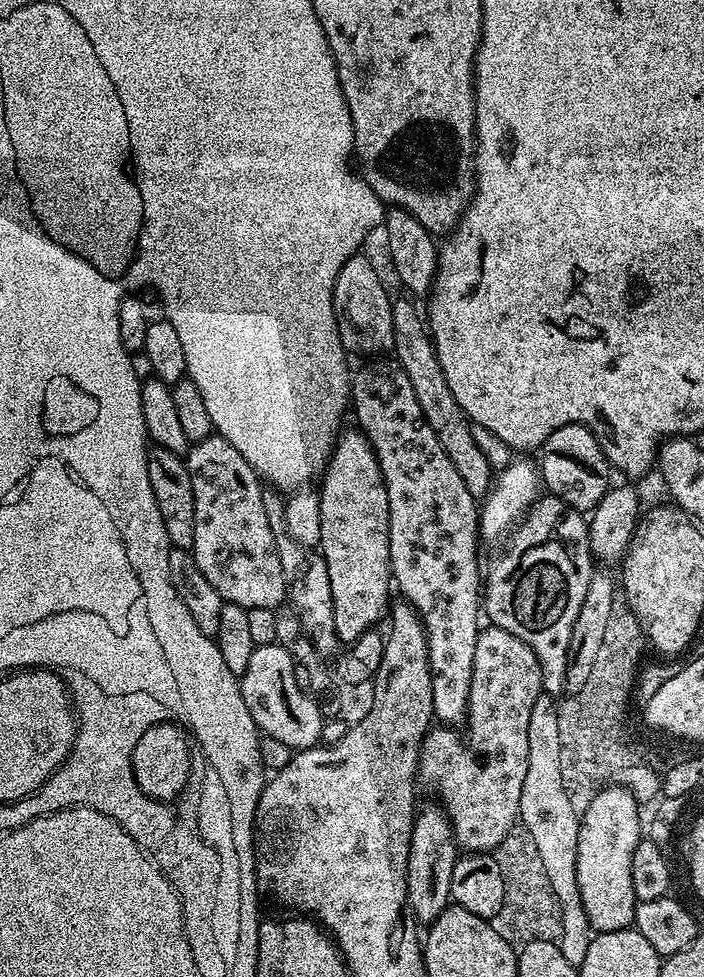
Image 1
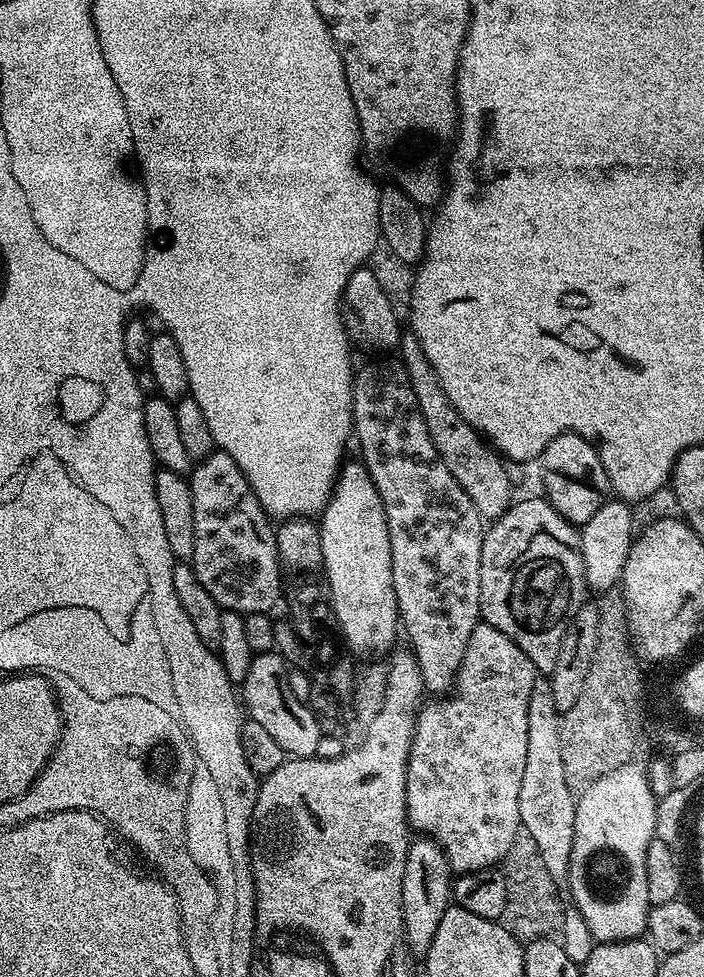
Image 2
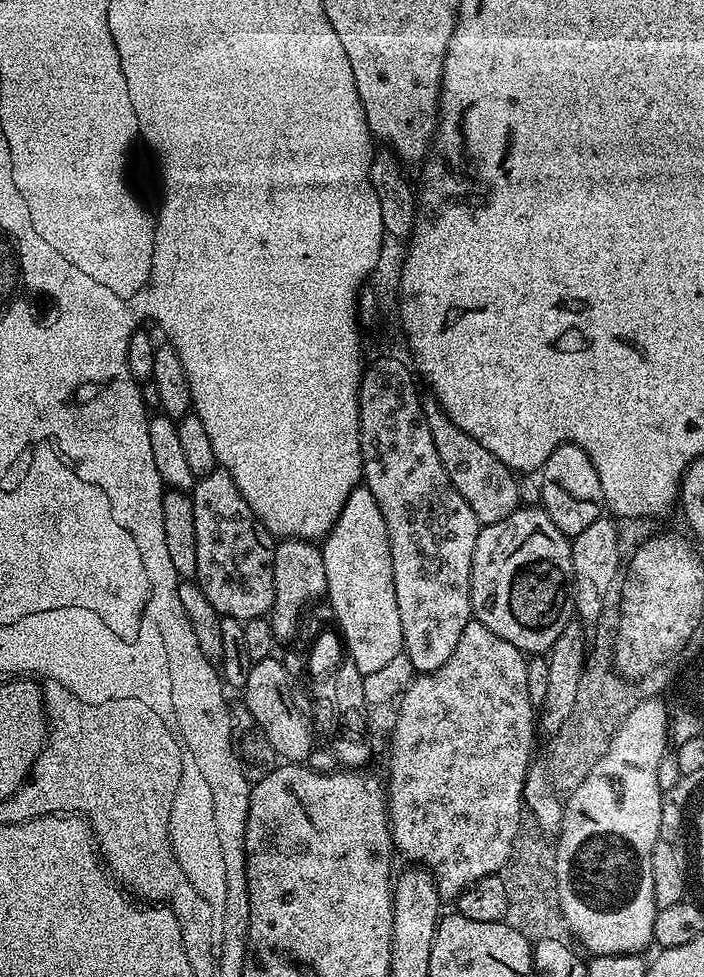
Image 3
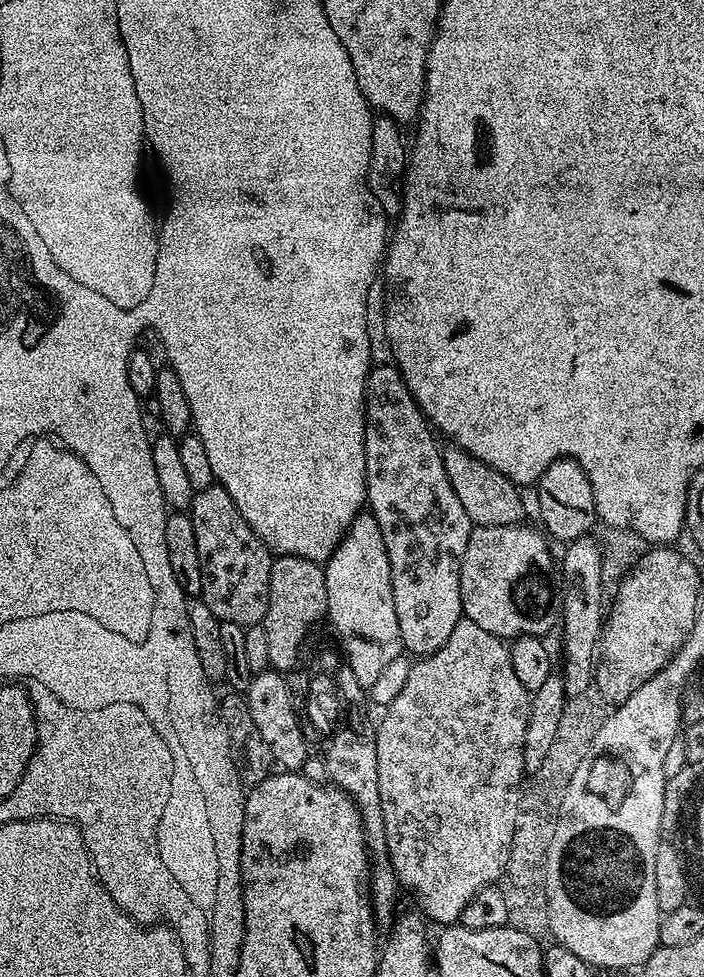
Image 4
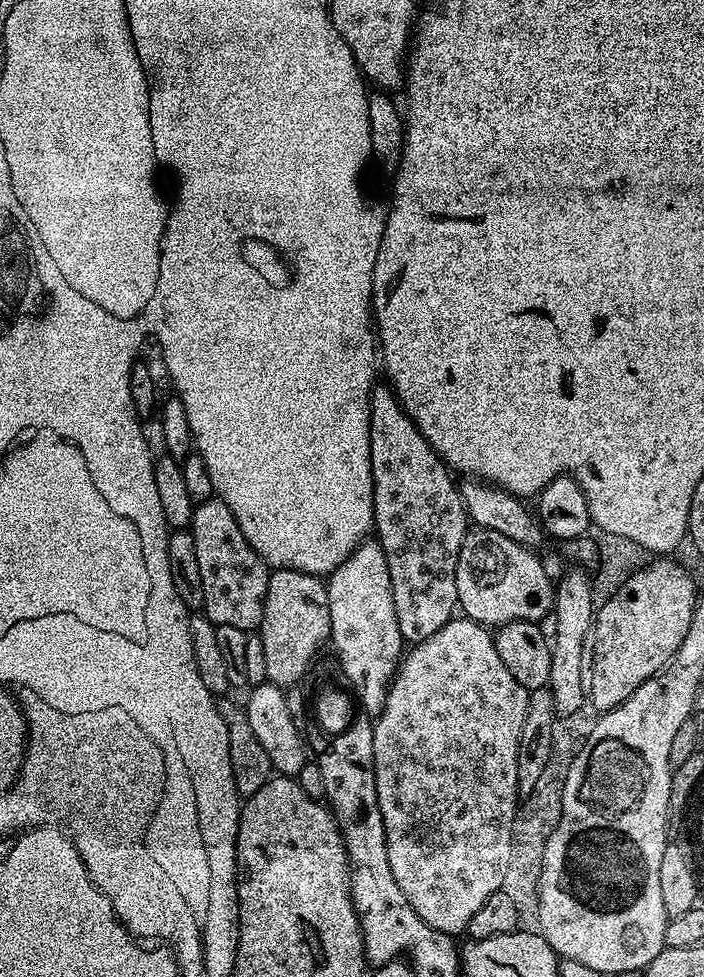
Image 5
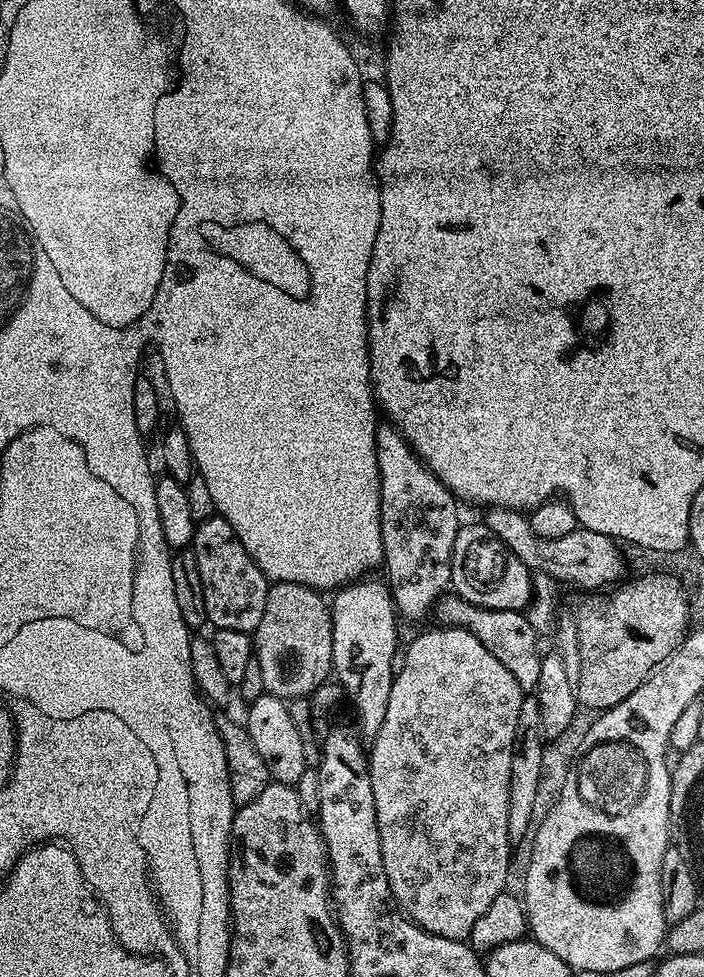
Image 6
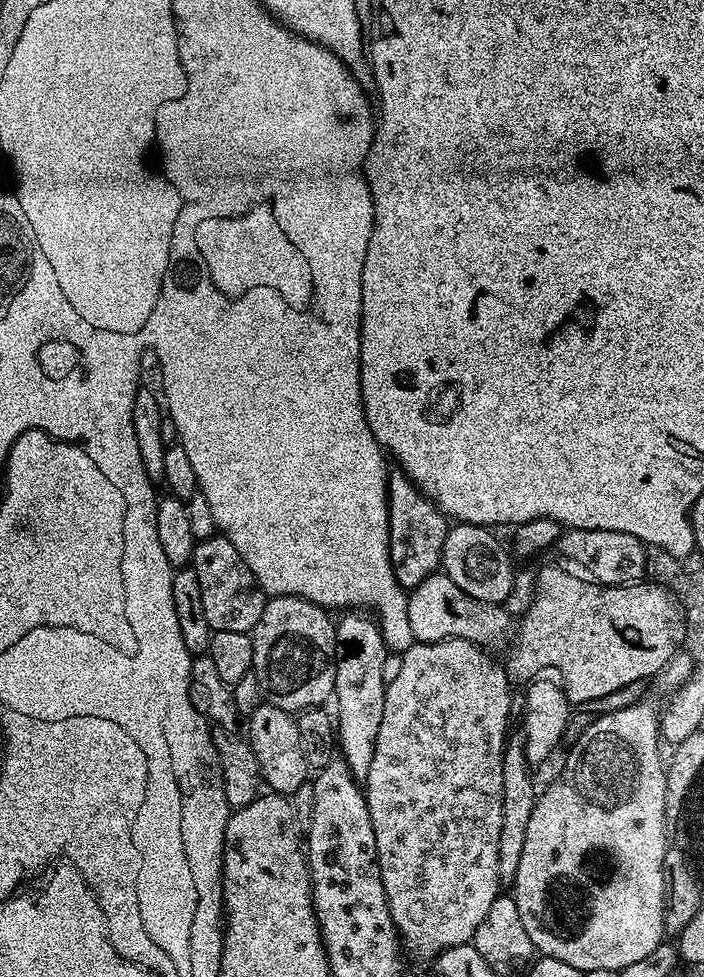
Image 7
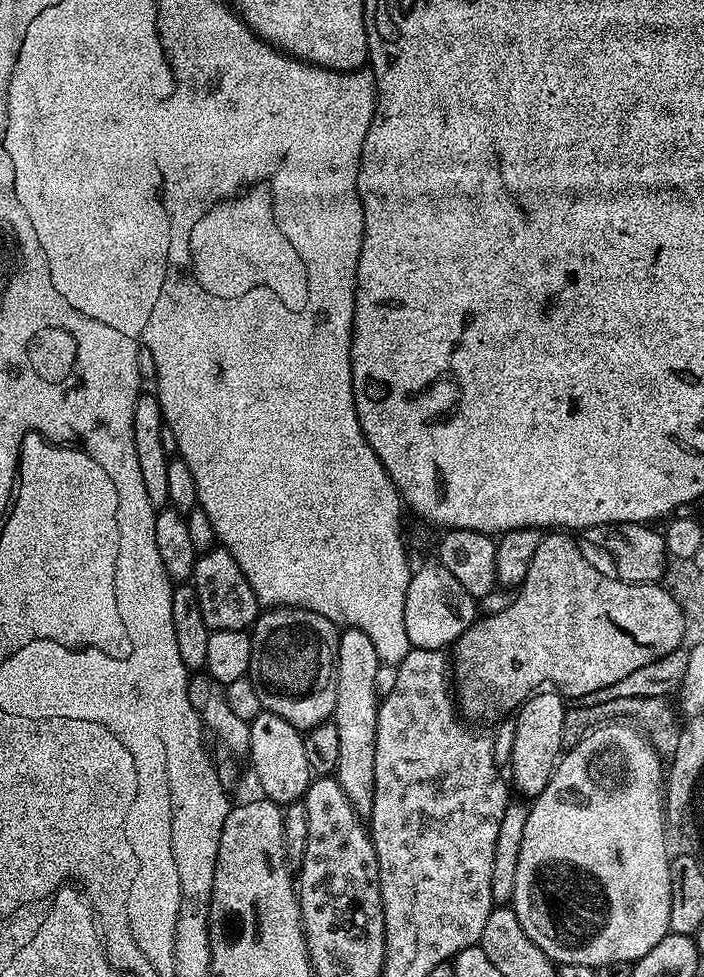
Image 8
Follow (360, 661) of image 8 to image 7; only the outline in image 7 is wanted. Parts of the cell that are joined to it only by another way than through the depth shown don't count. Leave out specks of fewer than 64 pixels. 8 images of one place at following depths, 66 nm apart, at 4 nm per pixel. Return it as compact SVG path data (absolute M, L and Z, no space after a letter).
M344 614L336 626L336 691L334 704L340 709L334 716L338 721L338 752L348 764L348 768L357 780L367 781L370 774L370 761L374 759L374 742L378 742L378 726L382 726L382 706L386 702L386 672L384 663L390 659L390 653L384 644L384 636L380 633L379 623L368 614Z

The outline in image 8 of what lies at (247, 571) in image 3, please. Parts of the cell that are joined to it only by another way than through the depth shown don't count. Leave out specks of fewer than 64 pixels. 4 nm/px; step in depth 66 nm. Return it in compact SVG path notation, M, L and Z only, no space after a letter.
M219 546L197 555L190 584L197 592L202 619L213 632L218 630L243 632L251 629L262 611L261 604L256 601L254 590L250 590L250 582L246 582L246 574L242 574L242 569L239 568L238 562L234 562L234 557Z

